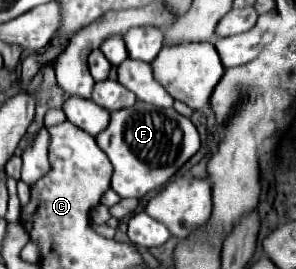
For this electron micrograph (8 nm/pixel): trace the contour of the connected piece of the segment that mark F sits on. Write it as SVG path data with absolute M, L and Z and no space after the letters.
M143 101L111 113L109 127L101 131L95 141L115 167L111 189L115 189L121 197L135 199L161 189L199 151L201 145L199 133L187 117L179 115L173 107L161 109Z

